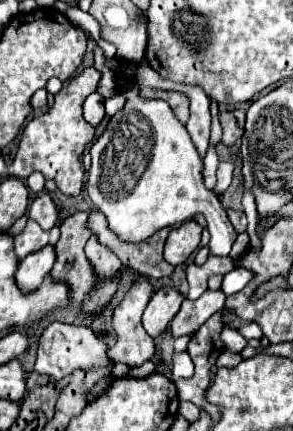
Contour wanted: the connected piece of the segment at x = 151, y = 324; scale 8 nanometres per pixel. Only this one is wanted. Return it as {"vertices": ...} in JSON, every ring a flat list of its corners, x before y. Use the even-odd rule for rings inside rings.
{"vertices":[[161,288,149,300,143,314,143,328,151,338,157,338,169,328,169,322,181,308,185,296,177,288]]}

